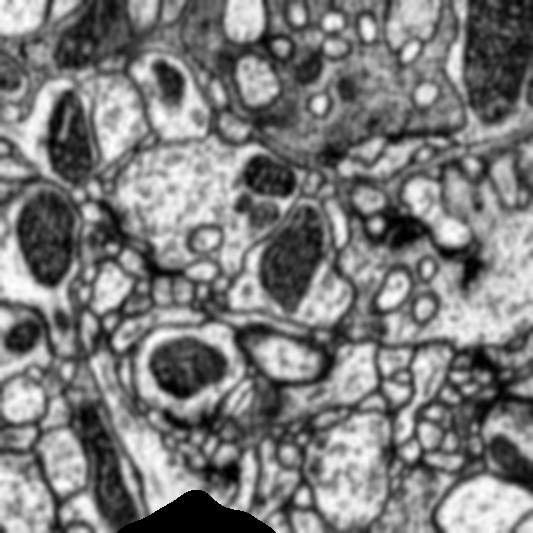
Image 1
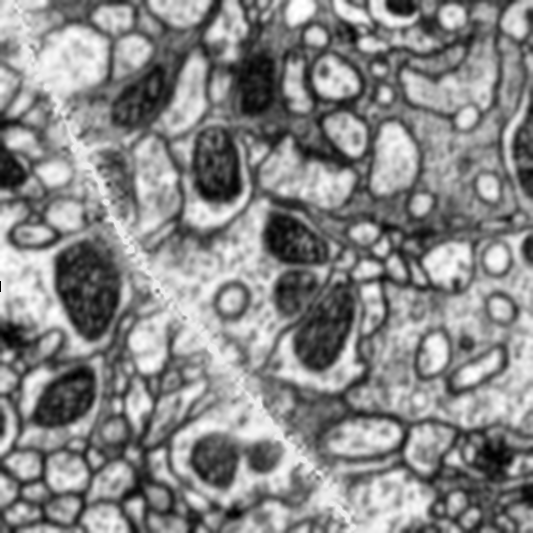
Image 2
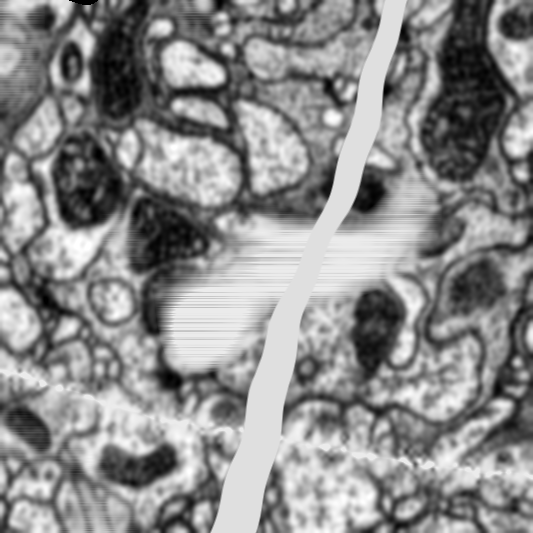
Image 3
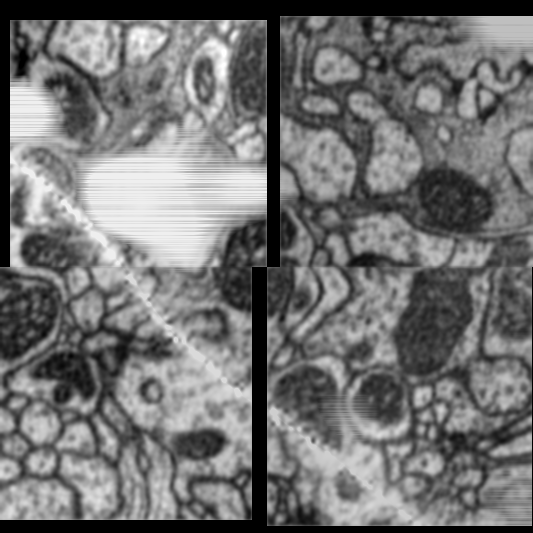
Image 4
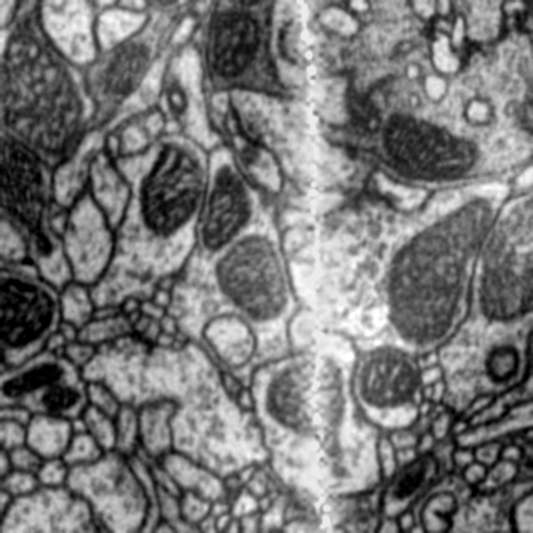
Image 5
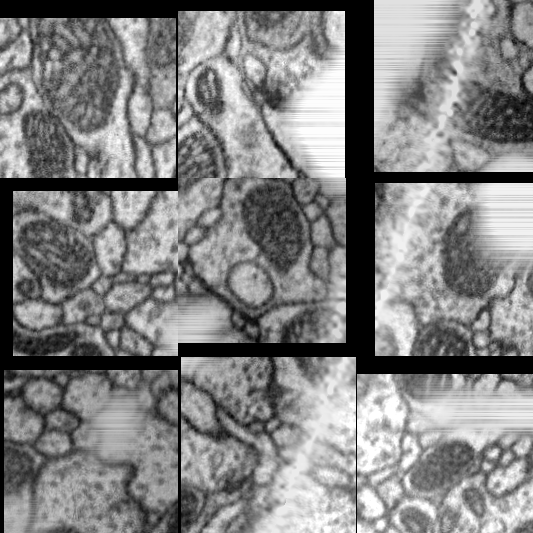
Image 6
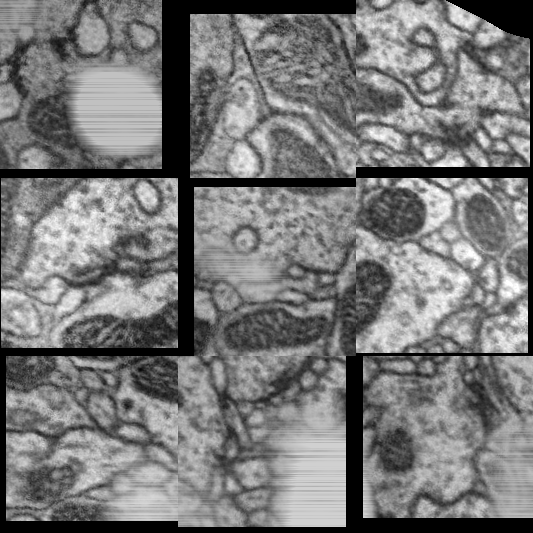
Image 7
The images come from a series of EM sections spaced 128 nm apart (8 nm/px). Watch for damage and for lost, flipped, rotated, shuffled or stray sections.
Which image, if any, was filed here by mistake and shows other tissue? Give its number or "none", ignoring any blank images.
none

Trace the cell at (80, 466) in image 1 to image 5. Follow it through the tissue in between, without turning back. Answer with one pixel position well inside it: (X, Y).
(120, 506)

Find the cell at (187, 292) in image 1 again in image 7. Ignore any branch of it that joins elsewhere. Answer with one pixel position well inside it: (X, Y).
(233, 522)

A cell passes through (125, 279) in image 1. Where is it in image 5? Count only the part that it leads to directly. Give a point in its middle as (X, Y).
(89, 244)

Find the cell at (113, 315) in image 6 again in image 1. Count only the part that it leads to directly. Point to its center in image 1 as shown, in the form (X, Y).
(135, 304)

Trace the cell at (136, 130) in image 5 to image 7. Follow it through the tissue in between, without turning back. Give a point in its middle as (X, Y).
(100, 405)

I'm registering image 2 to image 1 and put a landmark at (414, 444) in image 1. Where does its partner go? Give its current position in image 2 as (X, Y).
(440, 522)

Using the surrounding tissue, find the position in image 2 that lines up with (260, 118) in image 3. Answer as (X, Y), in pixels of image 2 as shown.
(392, 130)

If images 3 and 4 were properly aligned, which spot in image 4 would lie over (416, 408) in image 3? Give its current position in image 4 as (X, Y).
(471, 401)

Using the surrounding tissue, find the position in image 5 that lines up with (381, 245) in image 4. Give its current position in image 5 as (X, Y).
(354, 204)

